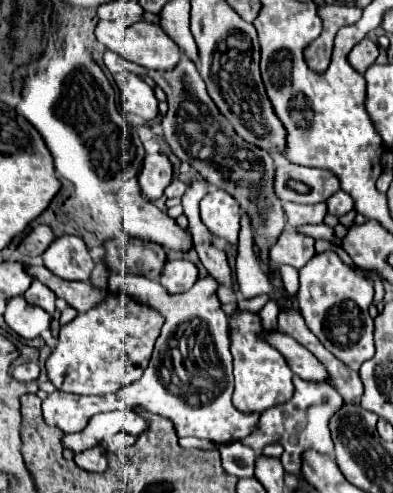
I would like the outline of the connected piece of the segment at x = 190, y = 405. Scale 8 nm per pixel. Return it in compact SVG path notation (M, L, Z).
M112 273L108 277L110 291L128 293L132 299L160 311L166 319L162 333L156 339L152 359L136 387L124 387L112 395L100 397L54 391L42 403L46 423L62 429L64 433L78 433L96 413L142 407L148 413L168 417L176 425L178 437L198 437L216 445L224 445L250 435L258 423L258 415L244 415L232 405L234 381L230 327L216 295L218 287L220 283L212 275L206 275L198 279L190 291L168 295L162 285L158 285L158 281L146 279L142 275Z

